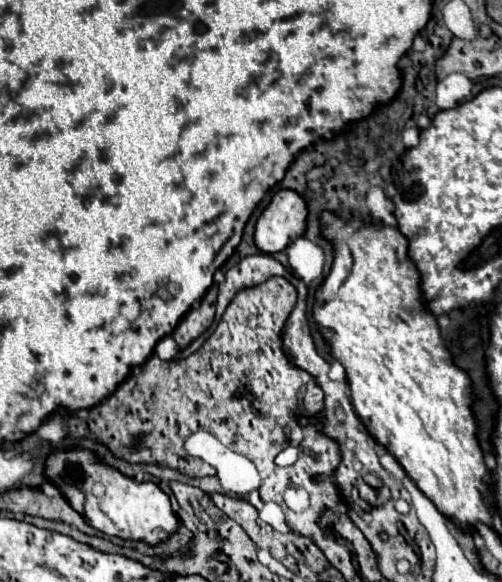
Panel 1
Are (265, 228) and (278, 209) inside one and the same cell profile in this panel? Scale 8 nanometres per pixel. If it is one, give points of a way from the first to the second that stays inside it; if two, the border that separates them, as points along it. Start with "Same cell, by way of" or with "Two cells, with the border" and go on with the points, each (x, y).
Same cell, by way of (268, 217)

